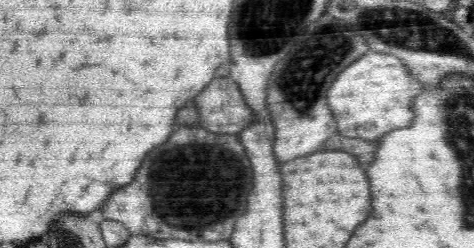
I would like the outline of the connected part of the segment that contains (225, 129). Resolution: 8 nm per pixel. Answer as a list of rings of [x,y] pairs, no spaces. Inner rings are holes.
[[[230,76],[213,79],[195,99],[200,127],[213,133],[239,134],[257,119]]]

